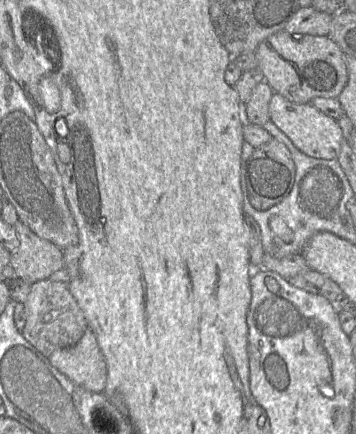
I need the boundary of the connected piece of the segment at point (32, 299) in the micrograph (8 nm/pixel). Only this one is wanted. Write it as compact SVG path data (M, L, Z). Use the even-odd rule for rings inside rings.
M49 279L33 283L24 303L24 310L25 326L22 335L46 358L58 349L74 346L88 328L83 312L69 291L68 283Z

